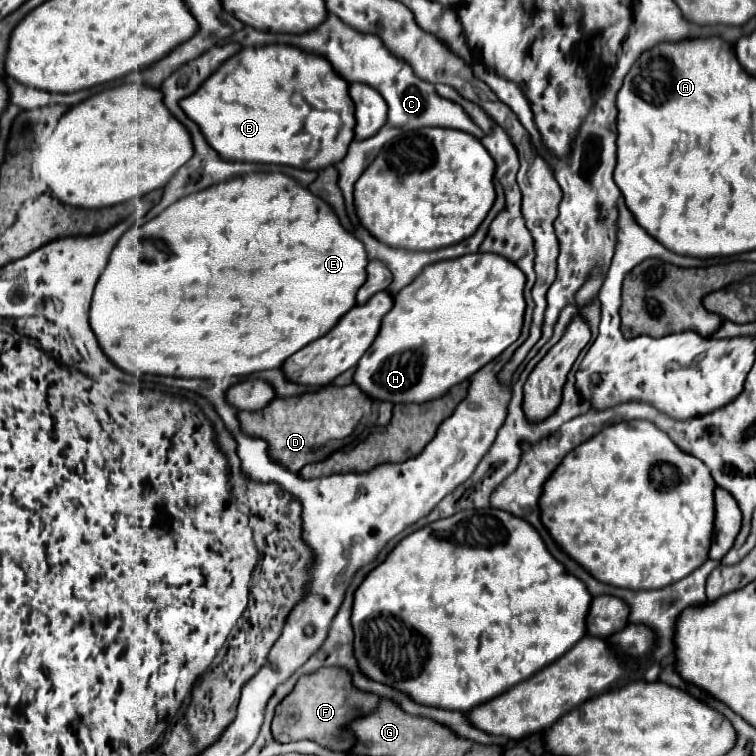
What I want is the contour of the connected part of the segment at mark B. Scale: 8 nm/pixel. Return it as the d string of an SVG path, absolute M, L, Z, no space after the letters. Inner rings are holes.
M293 45L241 49L179 105L227 161L279 163L319 171L339 163L355 137L349 83L325 57Z

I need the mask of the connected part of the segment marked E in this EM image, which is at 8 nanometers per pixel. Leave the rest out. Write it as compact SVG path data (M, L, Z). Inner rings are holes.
M249 173L217 183L209 189L175 201L161 215L137 227L135 231L137 233L131 237L127 231L115 245L109 263L95 285L89 313L91 329L93 333L97 333L97 341L103 353L119 369L131 375L151 373L187 379L213 379L217 375L249 375L255 371L279 369L287 357L291 357L311 341L323 337L351 307L355 307L355 293L367 279L367 275L363 275L369 263L365 245L353 233L343 229L329 203L325 203L321 197L315 197L307 187L301 187L293 177L287 177L283 173Z

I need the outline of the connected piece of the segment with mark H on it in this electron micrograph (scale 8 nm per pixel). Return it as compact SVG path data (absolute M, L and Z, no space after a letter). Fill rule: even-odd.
M471 253L431 263L395 295L395 305L385 315L373 349L369 349L369 353L361 357L361 365L357 365L355 383L369 393L369 397L391 403L425 403L445 395L453 385L477 373L519 339L525 315L523 287L525 273L503 255Z

